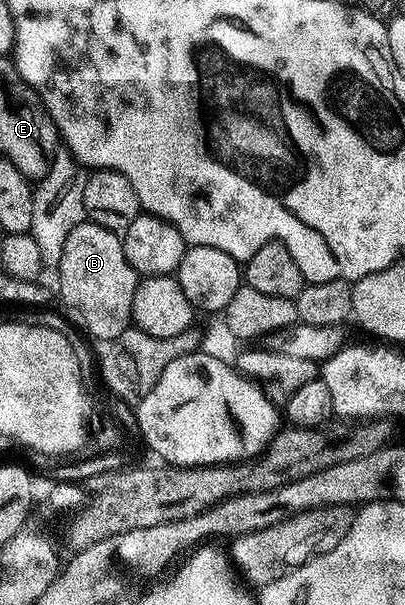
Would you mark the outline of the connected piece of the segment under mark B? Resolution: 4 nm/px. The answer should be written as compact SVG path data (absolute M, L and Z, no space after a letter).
M84 222L68 227L64 240L65 246L60 248L61 262L57 269L58 299L63 299L79 315L78 323L83 323L82 327L88 333L91 331L96 341L117 338L117 334L132 327L133 294L140 282L140 277L125 258L120 233Z

